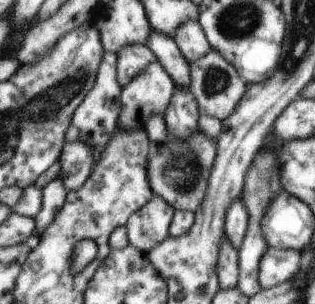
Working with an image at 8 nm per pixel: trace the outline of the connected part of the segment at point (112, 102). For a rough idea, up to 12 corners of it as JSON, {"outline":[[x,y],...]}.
{"outline":[[104,51],[93,89],[74,111],[67,142],[92,148],[94,165],[116,131],[122,87]]}

